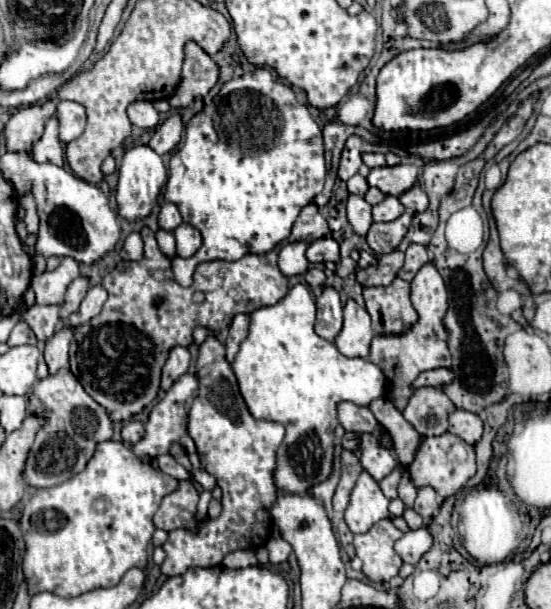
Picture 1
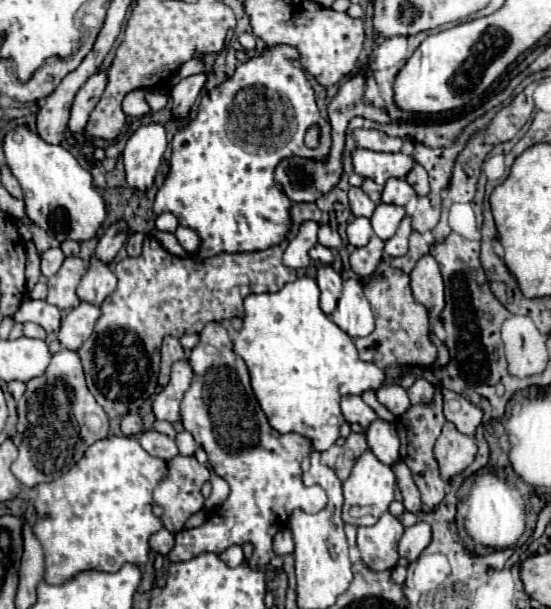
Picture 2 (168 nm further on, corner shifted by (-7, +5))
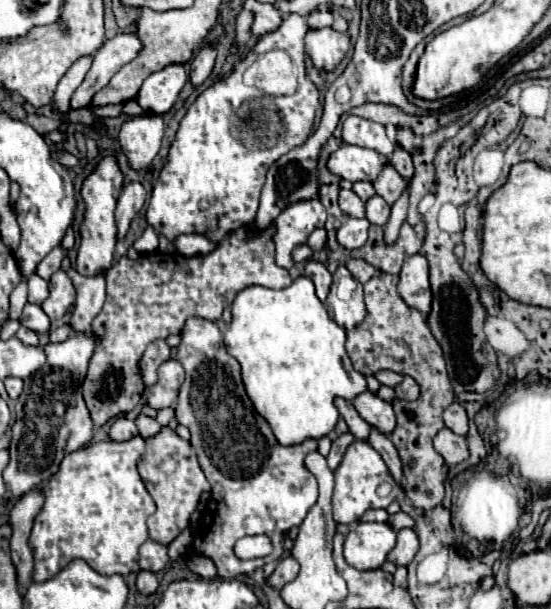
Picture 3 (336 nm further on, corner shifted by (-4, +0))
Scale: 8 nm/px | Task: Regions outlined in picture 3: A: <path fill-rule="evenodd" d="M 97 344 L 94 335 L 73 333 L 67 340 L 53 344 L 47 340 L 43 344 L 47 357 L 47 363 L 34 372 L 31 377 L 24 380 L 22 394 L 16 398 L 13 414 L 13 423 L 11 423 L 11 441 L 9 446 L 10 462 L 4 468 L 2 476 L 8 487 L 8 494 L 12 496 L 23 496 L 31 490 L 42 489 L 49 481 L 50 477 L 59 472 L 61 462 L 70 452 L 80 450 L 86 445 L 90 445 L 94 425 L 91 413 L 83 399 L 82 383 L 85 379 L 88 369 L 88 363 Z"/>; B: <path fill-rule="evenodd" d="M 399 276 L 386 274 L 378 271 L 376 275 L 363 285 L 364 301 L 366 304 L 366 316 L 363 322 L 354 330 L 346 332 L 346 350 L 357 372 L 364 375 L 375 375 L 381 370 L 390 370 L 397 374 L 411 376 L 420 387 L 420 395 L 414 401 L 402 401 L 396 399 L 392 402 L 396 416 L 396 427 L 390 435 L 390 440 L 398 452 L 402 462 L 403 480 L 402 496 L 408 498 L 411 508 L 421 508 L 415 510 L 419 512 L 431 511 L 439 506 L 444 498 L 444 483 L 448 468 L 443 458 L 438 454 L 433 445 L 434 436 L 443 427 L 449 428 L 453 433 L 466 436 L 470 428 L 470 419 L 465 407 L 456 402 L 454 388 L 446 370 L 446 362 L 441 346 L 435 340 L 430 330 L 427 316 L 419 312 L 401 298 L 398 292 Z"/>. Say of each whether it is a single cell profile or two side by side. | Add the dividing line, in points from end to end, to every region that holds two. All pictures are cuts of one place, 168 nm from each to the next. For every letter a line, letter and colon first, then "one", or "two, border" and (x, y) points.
A: one
B: two, border (455, 401), (441, 414), (445, 426)

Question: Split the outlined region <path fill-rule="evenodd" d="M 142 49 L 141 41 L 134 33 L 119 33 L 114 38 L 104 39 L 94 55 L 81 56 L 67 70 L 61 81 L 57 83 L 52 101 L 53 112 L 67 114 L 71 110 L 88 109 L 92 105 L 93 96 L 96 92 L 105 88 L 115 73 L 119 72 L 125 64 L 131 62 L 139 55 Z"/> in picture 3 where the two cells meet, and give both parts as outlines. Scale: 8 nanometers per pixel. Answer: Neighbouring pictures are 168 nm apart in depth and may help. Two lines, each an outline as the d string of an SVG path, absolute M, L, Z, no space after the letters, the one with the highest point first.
M119 33L114 38L104 39L98 51L94 52L92 66L85 80L75 90L70 100L71 110L88 109L96 92L105 88L115 73L139 55L141 41L134 33Z
M94 55L81 56L57 83L52 101L53 112L62 115L70 111L70 100L75 90L85 80L85 76L92 66L93 58Z

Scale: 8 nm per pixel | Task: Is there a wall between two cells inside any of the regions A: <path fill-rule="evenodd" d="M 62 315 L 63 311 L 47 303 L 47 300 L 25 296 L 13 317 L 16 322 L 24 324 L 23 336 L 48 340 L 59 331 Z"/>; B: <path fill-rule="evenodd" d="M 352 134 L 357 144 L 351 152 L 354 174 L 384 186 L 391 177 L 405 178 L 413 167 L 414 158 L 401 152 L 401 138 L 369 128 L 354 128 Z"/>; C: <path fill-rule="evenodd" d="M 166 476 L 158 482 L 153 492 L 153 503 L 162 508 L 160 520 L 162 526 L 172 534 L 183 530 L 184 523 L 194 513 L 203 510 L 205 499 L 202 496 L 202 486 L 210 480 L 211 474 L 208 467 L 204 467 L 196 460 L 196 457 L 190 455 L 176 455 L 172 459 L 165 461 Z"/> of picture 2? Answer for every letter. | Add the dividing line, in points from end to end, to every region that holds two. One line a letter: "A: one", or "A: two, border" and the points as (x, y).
A: two, border (23, 323), (27, 321), (36, 322), (46, 331), (48, 336)
B: two, border (356, 146), (384, 152), (400, 152)
C: one

